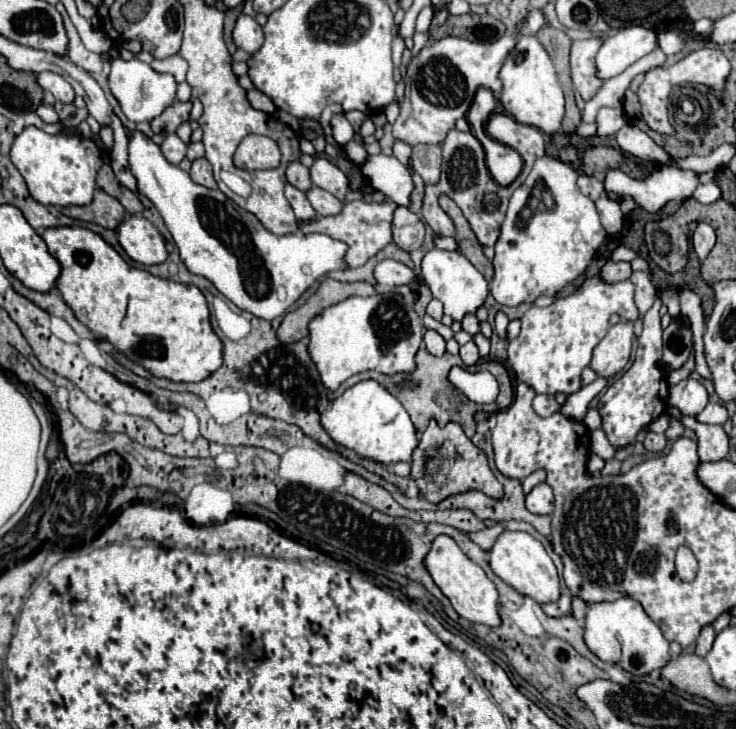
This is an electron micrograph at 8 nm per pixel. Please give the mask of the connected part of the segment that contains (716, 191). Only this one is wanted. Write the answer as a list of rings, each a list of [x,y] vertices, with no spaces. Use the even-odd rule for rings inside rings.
[[[708,182],[708,184],[700,184],[694,194],[692,194],[700,204],[712,204],[720,198],[720,188],[714,184],[714,182]]]

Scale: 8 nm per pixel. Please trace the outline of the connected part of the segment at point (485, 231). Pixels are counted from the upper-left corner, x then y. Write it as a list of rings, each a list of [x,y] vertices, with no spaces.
[[[450,130],[446,140],[442,142],[442,174],[440,174],[440,180],[436,184],[426,184],[422,218],[434,232],[442,232],[440,228],[442,228],[442,214],[444,212],[438,206],[438,198],[442,194],[446,194],[464,212],[464,216],[470,222],[470,228],[474,230],[478,242],[482,246],[494,246],[498,240],[498,234],[500,234],[500,224],[502,224],[506,208],[508,208],[508,200],[510,200],[512,192],[524,182],[526,174],[528,174],[528,166],[522,170],[522,174],[510,186],[500,188],[496,182],[492,182],[492,176],[486,170],[482,146],[474,138],[474,134]]]

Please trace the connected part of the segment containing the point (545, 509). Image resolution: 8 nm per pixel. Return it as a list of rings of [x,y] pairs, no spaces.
[[[540,484],[538,488],[534,488],[528,496],[526,496],[526,508],[532,514],[552,514],[554,512],[554,496],[552,496],[552,488],[548,484]]]

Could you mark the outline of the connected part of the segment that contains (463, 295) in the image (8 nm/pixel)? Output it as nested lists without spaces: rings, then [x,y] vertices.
[[[430,250],[422,260],[422,276],[432,290],[432,296],[444,304],[444,314],[452,316],[456,322],[462,322],[466,314],[476,314],[488,298],[488,280],[460,252]]]

